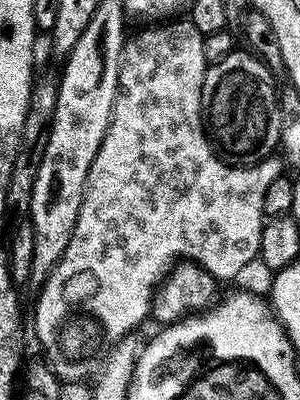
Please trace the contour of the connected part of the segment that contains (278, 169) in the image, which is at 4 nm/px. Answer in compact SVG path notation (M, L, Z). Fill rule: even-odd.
M174 18L169 22L158 22L153 26L146 26L143 32L138 32L127 39L122 47L122 65L118 71L118 97L112 110L112 118L108 130L104 134L104 142L100 142L100 150L92 162L92 170L88 170L86 179L86 193L84 202L80 206L80 218L76 218L76 226L72 230L72 242L68 242L68 250L56 262L52 274L46 279L37 293L38 305L34 308L34 332L38 335L38 344L42 347L41 355L45 363L59 380L71 384L90 382L101 373L110 352L118 343L135 331L137 324L142 324L150 316L150 303L154 292L161 284L166 273L178 263L179 260L190 260L199 264L208 274L212 274L219 282L230 280L238 276L253 260L259 259L258 251L262 245L262 225L264 223L264 194L268 194L268 186L276 182L284 174L284 161L281 155L275 154L264 158L258 164L235 166L222 159L214 151L203 127L201 119L196 118L200 108L202 83L208 67L204 58L204 37L200 30L188 18Z

